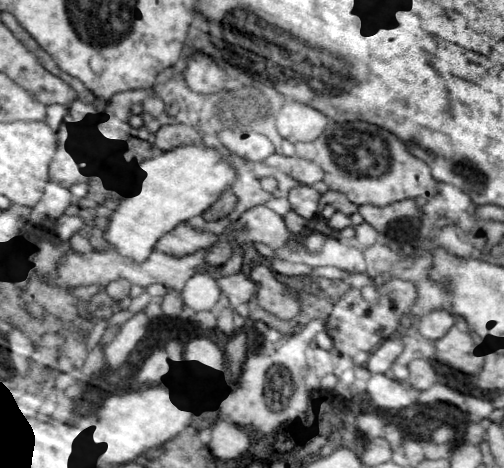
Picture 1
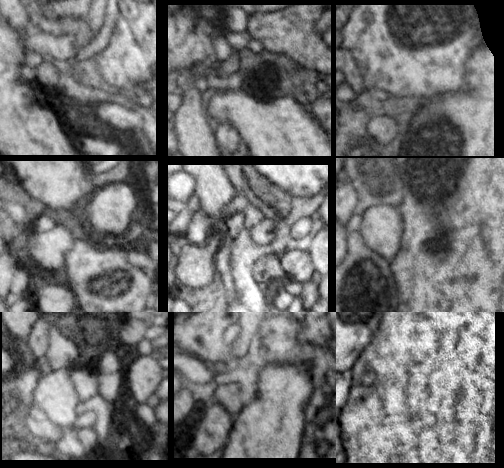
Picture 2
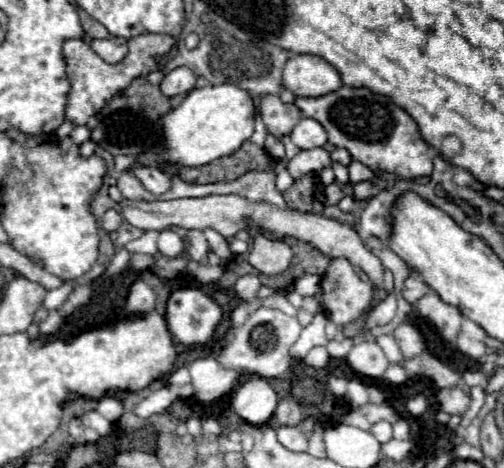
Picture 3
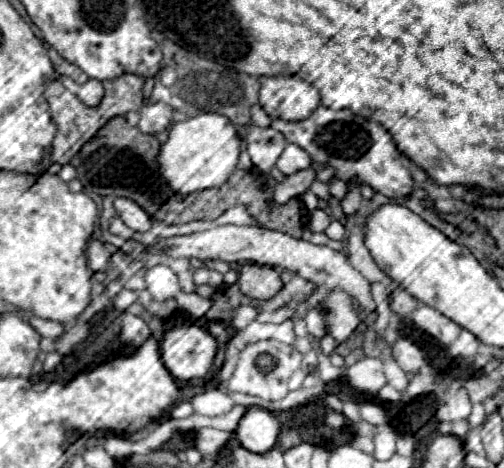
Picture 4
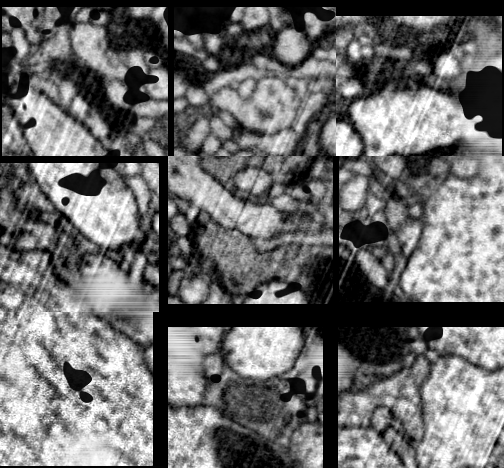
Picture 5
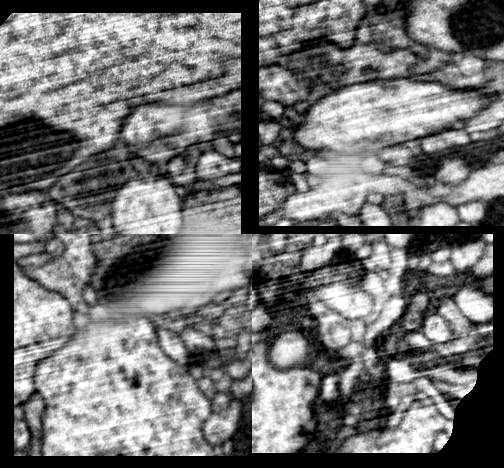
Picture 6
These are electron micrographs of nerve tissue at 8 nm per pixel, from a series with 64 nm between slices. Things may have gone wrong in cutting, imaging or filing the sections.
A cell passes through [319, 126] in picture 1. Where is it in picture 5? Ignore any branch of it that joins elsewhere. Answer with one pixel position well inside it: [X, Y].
[178, 384]

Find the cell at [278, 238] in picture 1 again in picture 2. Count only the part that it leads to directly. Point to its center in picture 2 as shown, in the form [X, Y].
[263, 234]

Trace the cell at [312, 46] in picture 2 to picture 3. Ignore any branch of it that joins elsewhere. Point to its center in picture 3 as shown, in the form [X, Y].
[94, 82]

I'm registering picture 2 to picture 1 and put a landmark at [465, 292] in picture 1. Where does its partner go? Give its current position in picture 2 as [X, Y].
[263, 422]

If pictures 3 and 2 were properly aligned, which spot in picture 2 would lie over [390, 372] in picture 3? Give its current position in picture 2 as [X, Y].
[143, 403]

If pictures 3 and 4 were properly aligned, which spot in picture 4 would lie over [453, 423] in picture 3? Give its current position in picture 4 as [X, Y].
[456, 438]

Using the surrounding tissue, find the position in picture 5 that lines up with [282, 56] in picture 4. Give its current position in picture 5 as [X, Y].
[174, 417]

